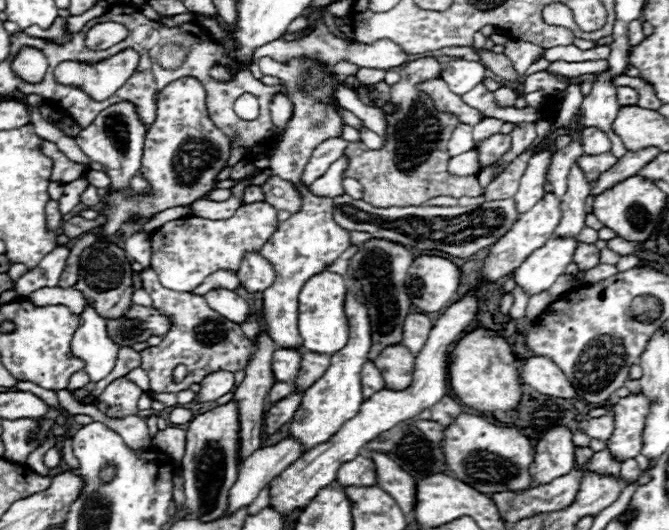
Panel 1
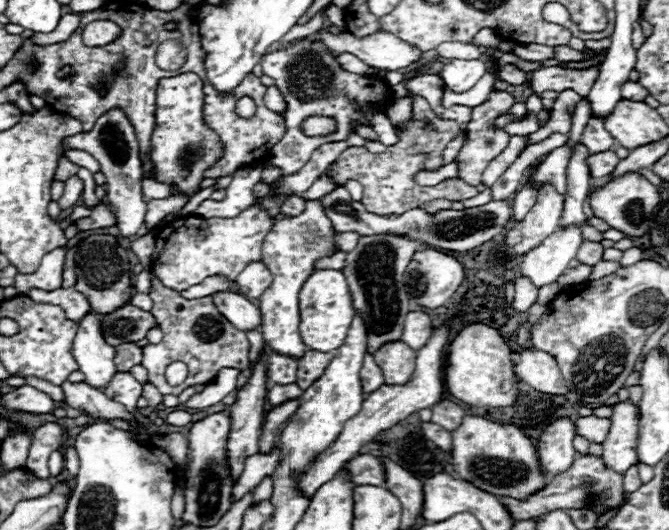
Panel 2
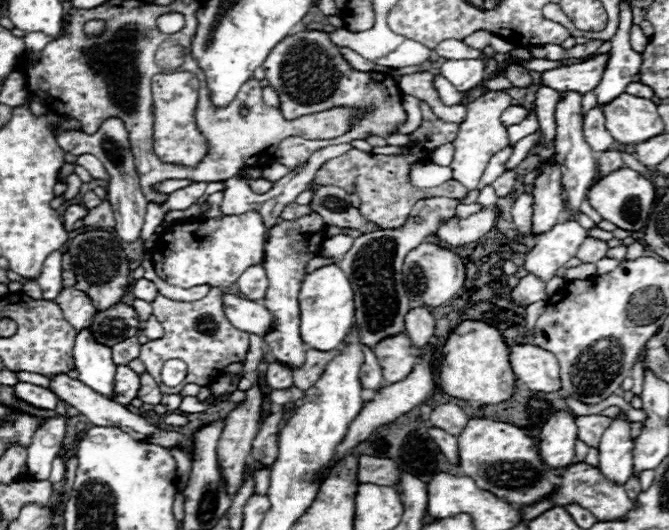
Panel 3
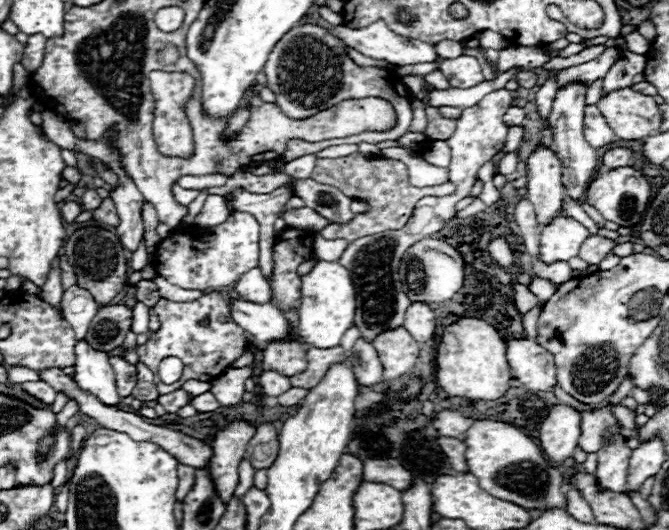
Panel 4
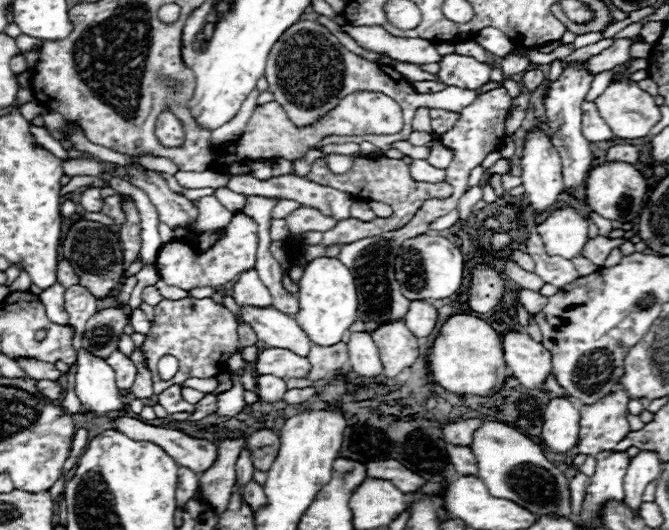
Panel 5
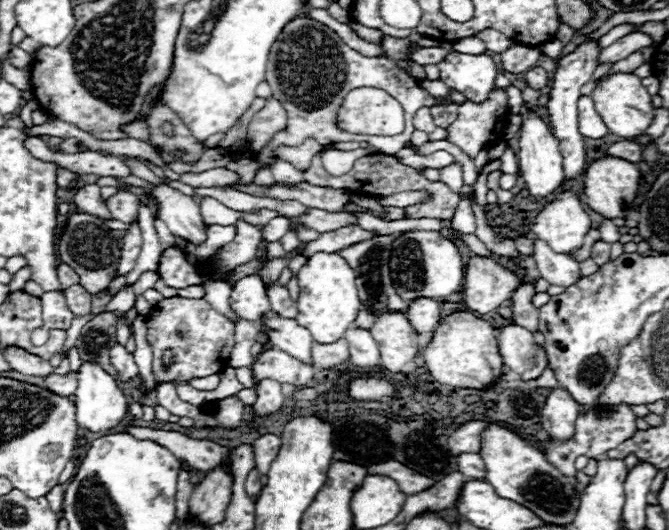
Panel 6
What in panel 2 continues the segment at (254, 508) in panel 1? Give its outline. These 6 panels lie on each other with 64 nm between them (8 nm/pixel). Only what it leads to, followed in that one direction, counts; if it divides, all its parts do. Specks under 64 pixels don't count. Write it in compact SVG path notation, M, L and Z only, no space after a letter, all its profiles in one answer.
M270 477L264 478L253 493L253 505L256 506L262 501L270 501L273 491L273 480Z

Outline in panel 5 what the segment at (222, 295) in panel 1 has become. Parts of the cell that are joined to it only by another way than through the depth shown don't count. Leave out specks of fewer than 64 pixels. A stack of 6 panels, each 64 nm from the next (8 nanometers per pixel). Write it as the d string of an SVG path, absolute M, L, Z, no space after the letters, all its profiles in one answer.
M242 306L240 318L244 324L248 324L254 330L258 340L264 342L266 346L288 348L300 356L306 356L312 346L312 342L296 324L296 320L272 306L268 308Z

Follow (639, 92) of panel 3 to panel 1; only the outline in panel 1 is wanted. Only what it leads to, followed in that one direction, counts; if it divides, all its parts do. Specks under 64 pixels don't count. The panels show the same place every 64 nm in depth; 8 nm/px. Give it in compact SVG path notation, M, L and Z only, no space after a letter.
M620 86L618 88L618 104L620 106L634 106L638 102L638 94L628 88L628 86Z

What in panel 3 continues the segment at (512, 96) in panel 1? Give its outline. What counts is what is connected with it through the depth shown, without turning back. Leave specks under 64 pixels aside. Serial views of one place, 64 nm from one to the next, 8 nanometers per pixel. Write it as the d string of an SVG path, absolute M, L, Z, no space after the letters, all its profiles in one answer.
M504 90L486 92L482 98L478 98L476 102L472 102L472 104L466 106L468 108L468 116L466 116L464 124L460 124L458 136L454 140L456 150L454 150L454 160L452 160L450 168L454 172L454 180L462 182L469 190L477 188L488 160L496 152L500 152L502 148L506 148L510 144L506 126L500 122L500 116L502 116L502 112L508 106L512 106L512 98Z

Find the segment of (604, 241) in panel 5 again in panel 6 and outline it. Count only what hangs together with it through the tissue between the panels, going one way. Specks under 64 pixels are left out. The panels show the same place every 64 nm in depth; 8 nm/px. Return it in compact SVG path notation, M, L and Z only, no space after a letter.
M598 240L598 242L592 246L590 258L592 258L598 266L606 264L606 262L610 260L610 244L608 244L608 242L604 242L604 240Z

